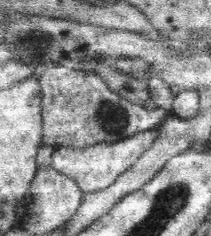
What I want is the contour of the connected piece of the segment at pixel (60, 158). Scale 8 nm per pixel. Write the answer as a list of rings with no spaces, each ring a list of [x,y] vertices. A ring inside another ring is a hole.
[[[157,128],[121,139],[119,142],[111,144],[101,142],[95,144],[95,146],[87,146],[83,150],[76,150],[76,148],[71,148],[70,146],[57,145],[54,148],[53,156],[51,156],[51,165],[61,174],[72,178],[84,194],[90,194],[111,186],[117,180],[117,177],[122,172],[129,170],[143,152],[149,150],[155,140],[159,138],[160,130]]]

